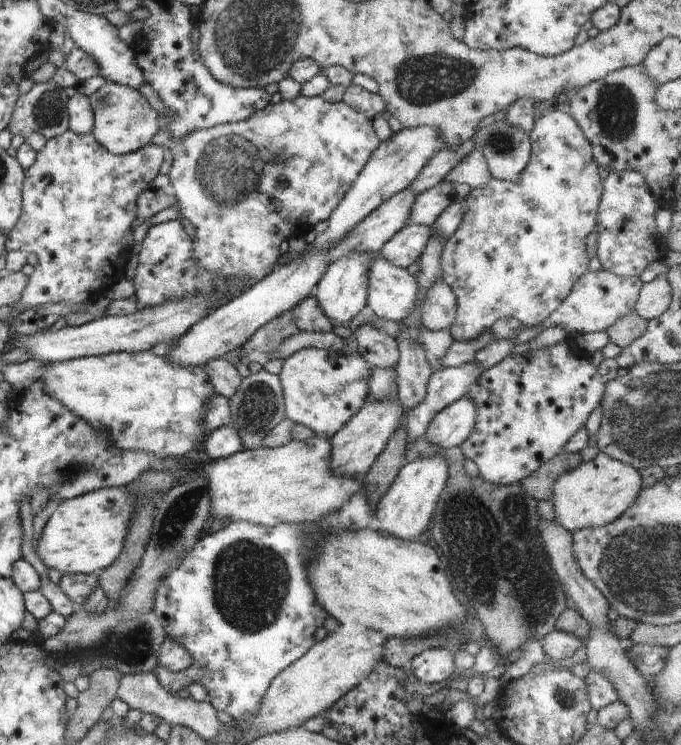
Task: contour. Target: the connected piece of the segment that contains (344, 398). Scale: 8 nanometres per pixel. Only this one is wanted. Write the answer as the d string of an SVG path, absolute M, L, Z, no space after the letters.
M355 345L344 350L302 348L284 359L279 373L286 417L331 439L364 406L370 395L372 366Z

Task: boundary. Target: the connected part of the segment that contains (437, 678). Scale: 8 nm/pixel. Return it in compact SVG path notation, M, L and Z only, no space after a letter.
M430 648L417 654L408 664L419 682L438 684L454 674L454 652L450 648Z

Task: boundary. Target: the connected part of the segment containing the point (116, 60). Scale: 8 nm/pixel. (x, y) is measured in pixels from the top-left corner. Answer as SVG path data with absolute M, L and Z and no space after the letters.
M70 7L64 22L76 47L86 51L98 64L98 75L106 81L138 89L146 79L129 45L118 38L118 30L104 16L90 14Z

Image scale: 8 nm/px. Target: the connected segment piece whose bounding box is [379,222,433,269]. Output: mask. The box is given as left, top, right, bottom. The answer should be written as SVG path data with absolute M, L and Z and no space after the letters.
M408 222L384 244L379 254L394 266L406 269L418 262L432 234L433 227Z

